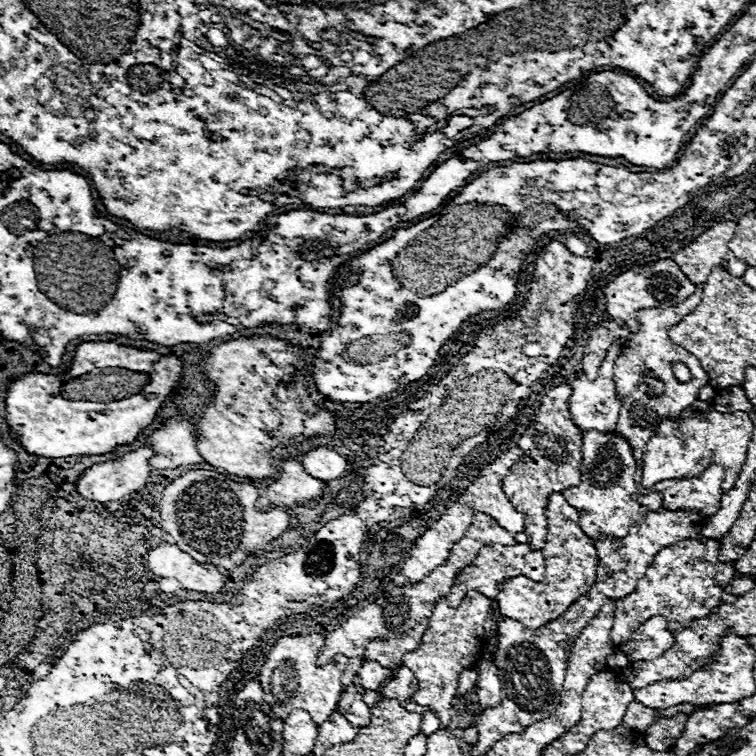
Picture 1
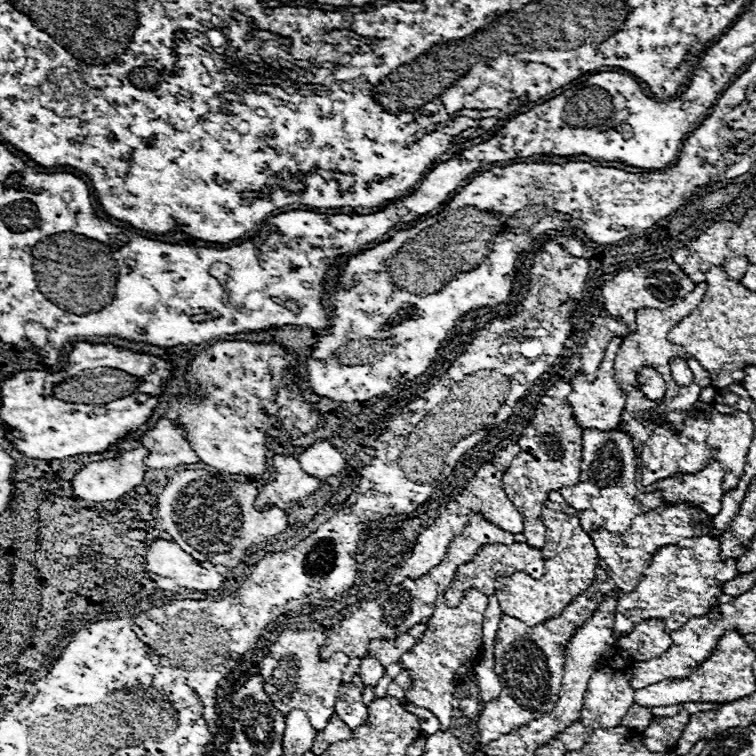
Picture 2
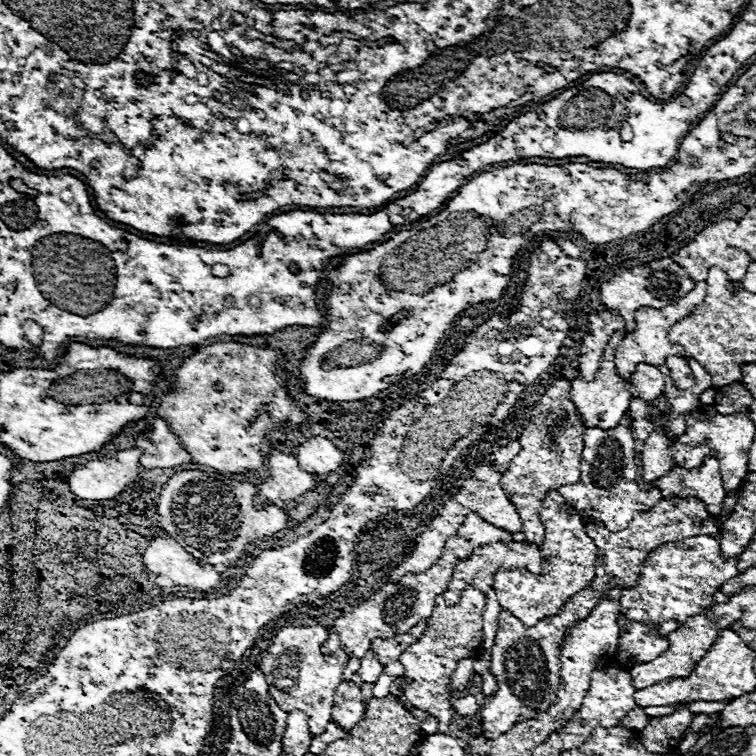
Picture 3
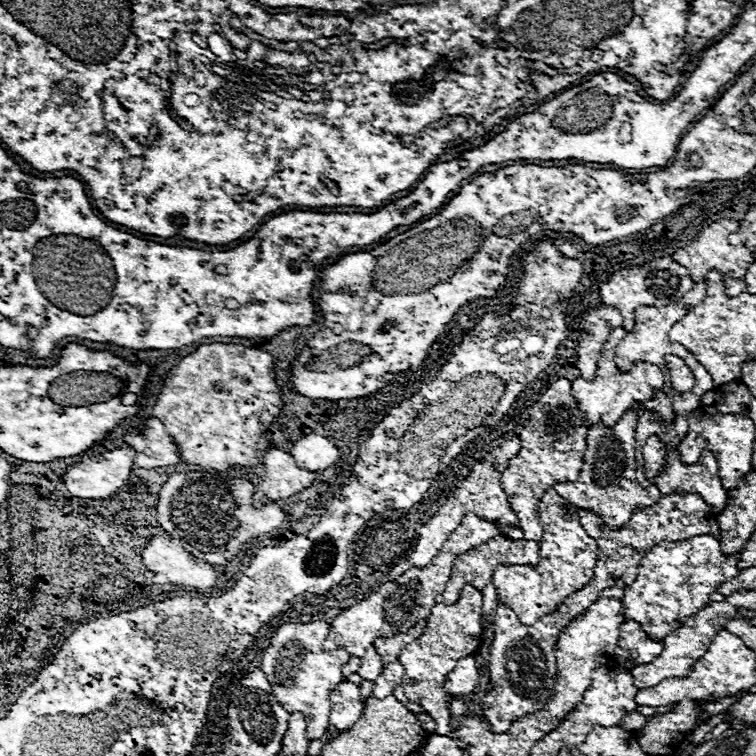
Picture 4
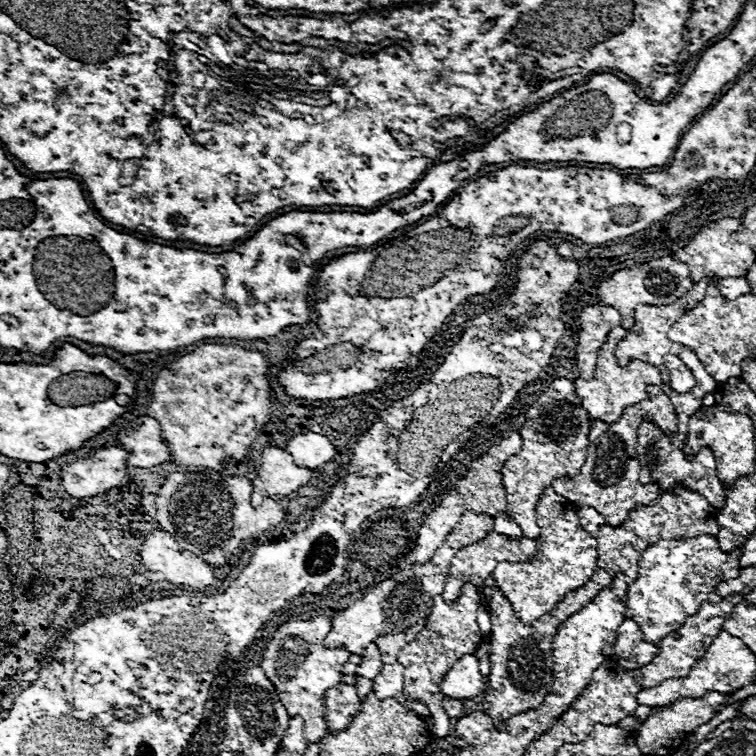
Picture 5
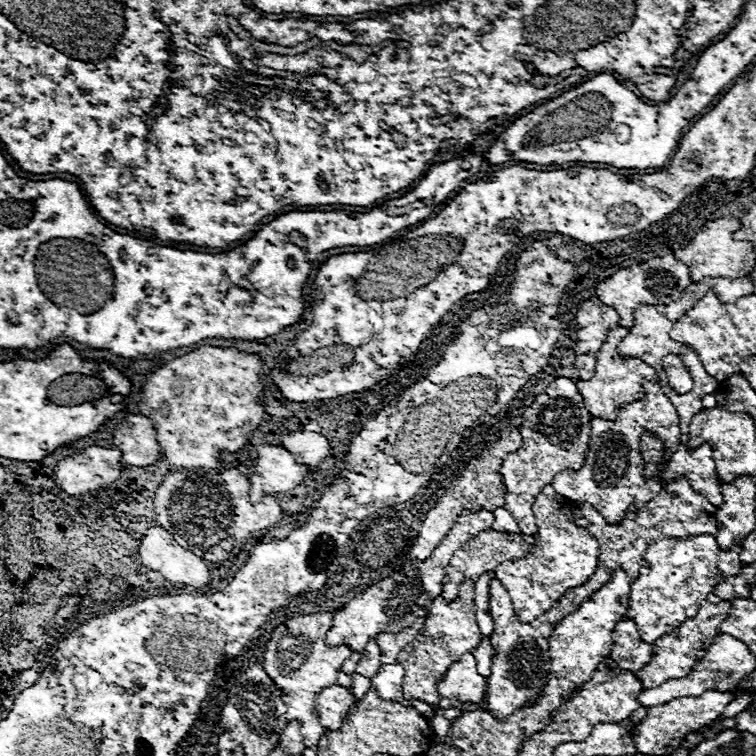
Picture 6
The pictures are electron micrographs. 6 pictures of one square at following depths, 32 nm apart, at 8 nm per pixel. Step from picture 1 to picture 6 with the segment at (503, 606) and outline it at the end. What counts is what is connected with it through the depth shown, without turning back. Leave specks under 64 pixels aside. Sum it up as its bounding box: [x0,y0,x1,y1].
[494,484,598,622]

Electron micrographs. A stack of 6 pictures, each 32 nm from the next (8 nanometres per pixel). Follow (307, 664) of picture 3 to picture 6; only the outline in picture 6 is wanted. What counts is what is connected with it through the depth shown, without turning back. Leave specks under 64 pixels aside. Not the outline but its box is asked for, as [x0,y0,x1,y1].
[262,612,352,748]

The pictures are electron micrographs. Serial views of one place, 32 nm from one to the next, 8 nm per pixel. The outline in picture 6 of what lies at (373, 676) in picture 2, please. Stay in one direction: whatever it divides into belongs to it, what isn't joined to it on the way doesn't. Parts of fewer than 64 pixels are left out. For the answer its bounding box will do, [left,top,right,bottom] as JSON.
[356,640,382,678]

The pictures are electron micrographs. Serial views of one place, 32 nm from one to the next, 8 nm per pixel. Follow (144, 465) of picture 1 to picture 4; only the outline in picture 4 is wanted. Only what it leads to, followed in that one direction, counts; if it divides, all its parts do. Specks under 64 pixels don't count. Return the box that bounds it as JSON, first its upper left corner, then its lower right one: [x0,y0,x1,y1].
[64,448,134,498]

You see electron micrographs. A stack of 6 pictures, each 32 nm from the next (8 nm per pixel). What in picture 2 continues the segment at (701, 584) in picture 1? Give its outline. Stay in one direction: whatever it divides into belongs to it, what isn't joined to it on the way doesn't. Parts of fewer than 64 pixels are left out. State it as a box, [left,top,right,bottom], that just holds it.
[616,536,736,641]

